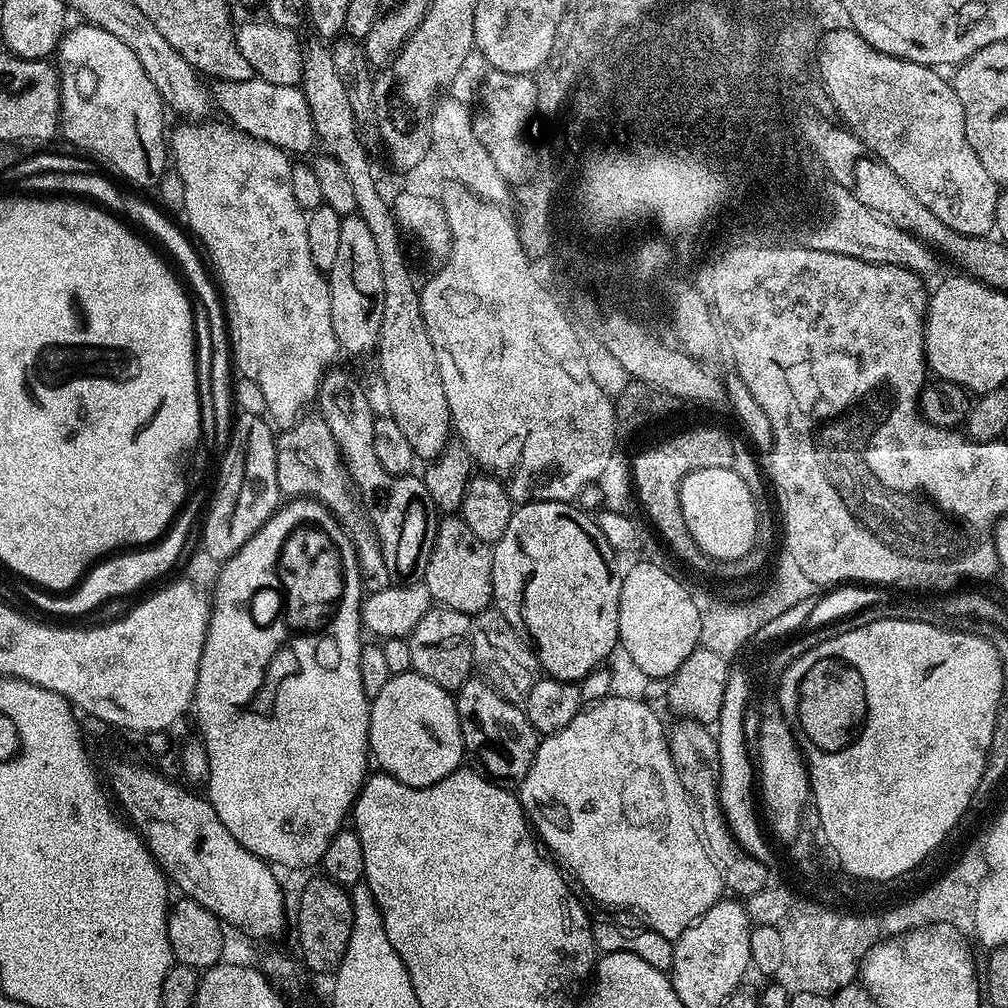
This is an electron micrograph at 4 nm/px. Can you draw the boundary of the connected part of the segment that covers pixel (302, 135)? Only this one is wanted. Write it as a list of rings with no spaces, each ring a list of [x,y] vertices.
[[[253,76],[245,82],[221,81],[217,88],[218,104],[237,131],[285,150],[295,148],[306,152],[315,146],[312,116],[303,91],[297,85],[279,86]]]

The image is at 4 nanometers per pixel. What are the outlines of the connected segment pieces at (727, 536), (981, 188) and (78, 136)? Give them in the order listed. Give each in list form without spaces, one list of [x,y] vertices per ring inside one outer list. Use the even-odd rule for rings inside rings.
[[[698,468],[686,474],[686,478],[680,483],[682,518],[686,518],[686,526],[690,534],[694,534],[694,542],[698,542],[701,550],[714,559],[740,559],[751,551],[757,542],[756,502],[757,497],[752,494],[746,482],[738,478],[732,468]]]
[[[836,32],[825,40],[821,68],[840,109],[848,115],[848,119],[858,122],[862,132],[864,124],[868,124],[868,128],[876,128],[876,152],[898,171],[906,190],[910,190],[910,194],[914,194],[914,198],[918,198],[918,202],[922,202],[922,206],[926,206],[926,210],[930,210],[938,222],[967,236],[987,237],[995,229],[994,210],[1002,189],[994,182],[994,178],[990,178],[990,174],[986,174],[982,162],[978,162],[978,154],[974,154],[974,146],[970,146],[966,138],[962,102],[951,83],[947,79],[943,80],[935,67],[924,72],[924,64],[919,62],[903,64],[885,59],[869,51],[856,36],[848,35],[848,32]],[[880,96],[888,96],[888,108],[896,108],[896,120],[864,120],[864,112],[872,112],[872,100],[880,100]],[[880,124],[888,124],[888,132],[880,132]]]
[[[80,22],[77,28],[69,27],[65,31],[59,45],[58,57],[60,56],[60,64],[58,63],[58,75],[60,78],[60,119],[58,121],[58,132],[65,141],[74,140],[83,147],[80,150],[84,153],[87,148],[92,149],[93,155],[91,159],[98,162],[101,160],[108,168],[113,168],[118,175],[124,180],[129,180],[132,184],[137,184],[140,188],[148,188],[159,185],[166,169],[170,164],[170,148],[166,143],[166,128],[164,132],[164,112],[166,113],[166,105],[160,99],[158,90],[145,80],[144,72],[141,72],[142,62],[138,62],[138,58],[134,54],[134,50],[130,50],[130,46],[126,46],[126,42],[122,42],[118,38],[114,38],[114,34],[110,34],[106,30],[96,28],[87,22]]]

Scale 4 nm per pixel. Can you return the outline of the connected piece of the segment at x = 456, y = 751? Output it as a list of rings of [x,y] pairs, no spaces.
[[[397,672],[386,682],[385,688],[371,697],[368,709],[368,747],[373,761],[381,764],[383,771],[398,782],[411,788],[428,788],[442,782],[451,772],[465,763],[464,735],[458,722],[458,710],[449,689],[430,682],[430,678],[417,672]]]

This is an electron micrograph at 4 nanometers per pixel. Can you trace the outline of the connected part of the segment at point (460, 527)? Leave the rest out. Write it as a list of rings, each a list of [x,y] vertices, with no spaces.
[[[448,514],[436,525],[436,541],[426,566],[422,583],[427,586],[437,605],[458,610],[474,617],[493,607],[492,599],[493,545],[482,542],[459,515]]]

